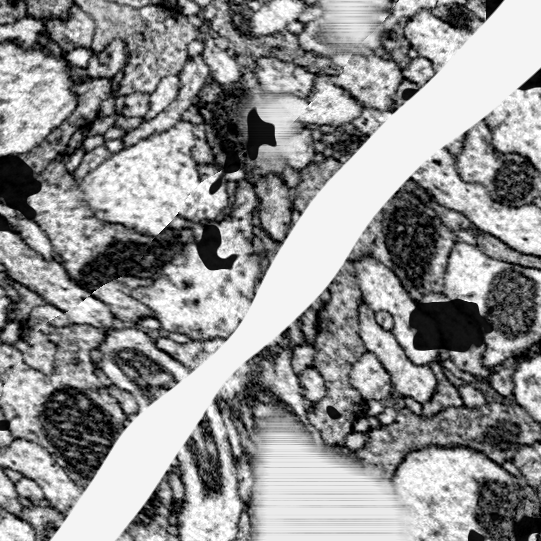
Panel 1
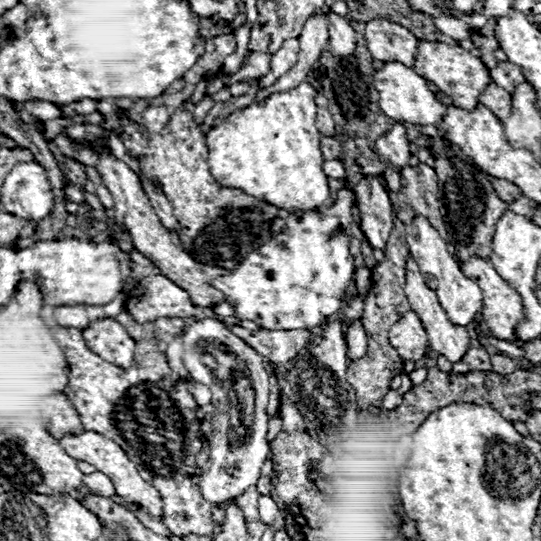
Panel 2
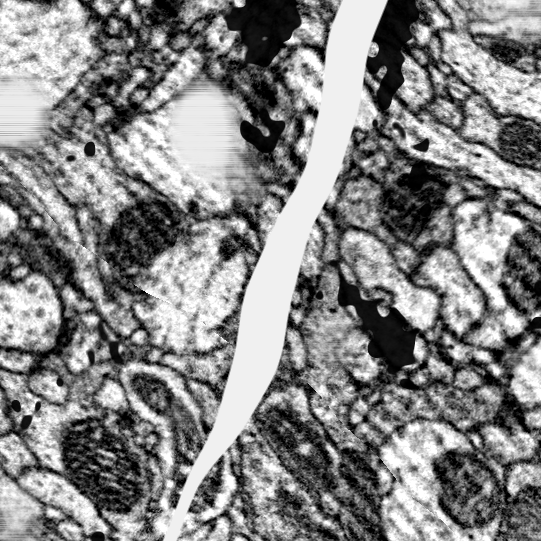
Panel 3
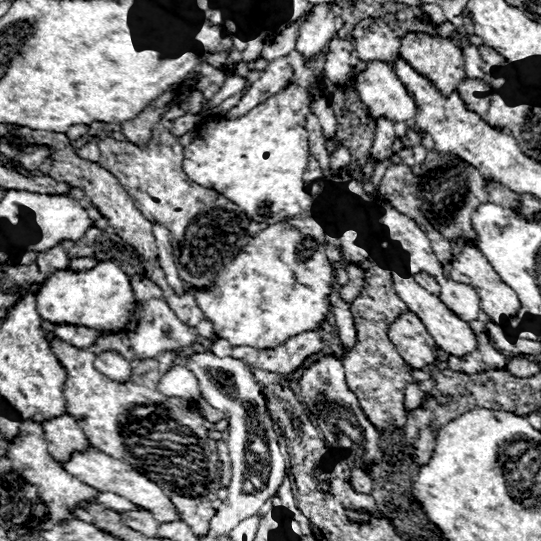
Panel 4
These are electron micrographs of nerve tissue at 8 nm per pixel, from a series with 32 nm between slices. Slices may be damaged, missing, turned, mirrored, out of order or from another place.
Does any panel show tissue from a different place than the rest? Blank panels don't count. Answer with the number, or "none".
none

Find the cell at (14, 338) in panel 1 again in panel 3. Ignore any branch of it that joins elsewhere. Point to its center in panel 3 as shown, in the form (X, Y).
(11, 361)

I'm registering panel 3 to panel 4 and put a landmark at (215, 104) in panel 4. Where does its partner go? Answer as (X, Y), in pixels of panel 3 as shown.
(128, 93)

